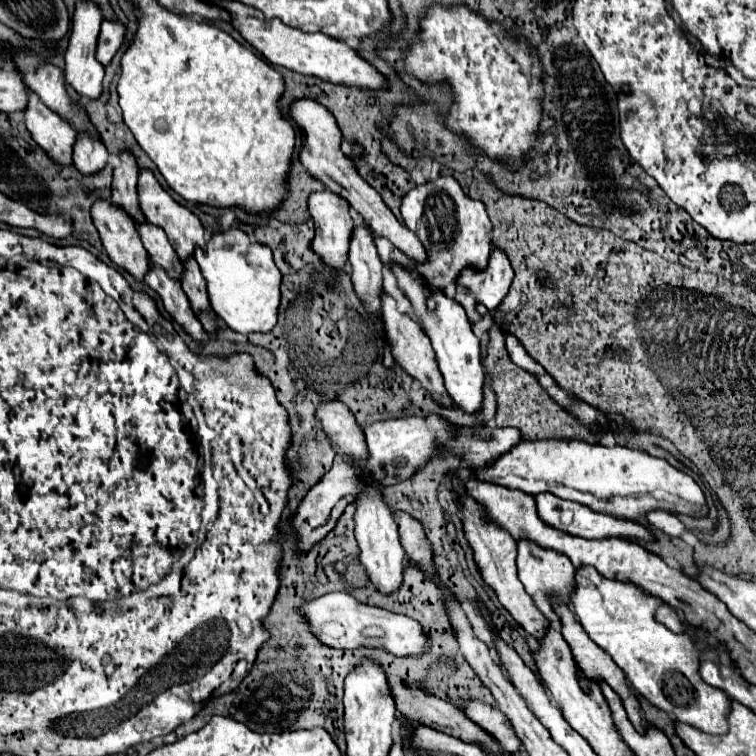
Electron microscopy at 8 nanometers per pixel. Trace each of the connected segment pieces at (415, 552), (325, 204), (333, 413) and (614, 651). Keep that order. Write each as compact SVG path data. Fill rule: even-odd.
M398 513L398 527L400 527L400 541L408 559L420 563L420 567L430 573L434 569L432 549L428 539L424 537L422 525L408 513Z
M314 193L308 199L308 209L312 215L312 221L316 225L316 237L312 241L312 249L314 253L322 259L322 263L326 263L330 269L334 271L346 271L348 265L348 247L350 247L350 235L352 235L352 219L348 215L348 201L342 199L340 195L334 193Z
M340 401L322 403L318 407L318 419L328 433L330 443L336 447L336 453L340 455L352 455L354 459L366 459L366 443L364 433L356 425L354 415L348 411L348 407Z
M594 567L576 569L570 605L574 607L574 613L576 613L578 621L582 623L584 631L588 633L588 637L616 661L616 665L626 673L630 685L638 693L642 693L652 705L656 703L656 707L660 707L662 711L672 713L676 721L688 723L692 727L700 727L702 731L712 733L712 735L724 735L728 731L726 715L730 711L730 697L724 691L702 681L702 677L698 673L702 651L698 649L694 639L688 637L686 633L676 635L654 619L654 611L660 607L660 603L662 603L662 599L648 595L646 591L636 587L634 583L606 579Z

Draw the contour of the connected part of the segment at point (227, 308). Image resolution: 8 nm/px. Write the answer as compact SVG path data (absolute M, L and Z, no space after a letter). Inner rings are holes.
M230 229L208 239L206 251L196 249L196 261L208 281L214 313L236 333L270 333L278 323L282 275L272 261L272 251L254 243L244 231Z

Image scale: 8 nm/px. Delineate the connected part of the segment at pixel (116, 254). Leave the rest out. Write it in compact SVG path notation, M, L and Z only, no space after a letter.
M98 201L92 207L92 219L112 263L126 269L134 279L144 281L152 261L142 245L134 221L108 201Z

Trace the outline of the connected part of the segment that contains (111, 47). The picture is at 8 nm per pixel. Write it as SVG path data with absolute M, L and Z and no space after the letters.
M102 21L100 27L100 35L98 35L98 47L96 47L96 59L106 67L114 53L120 49L122 41L124 41L124 25L118 21Z

